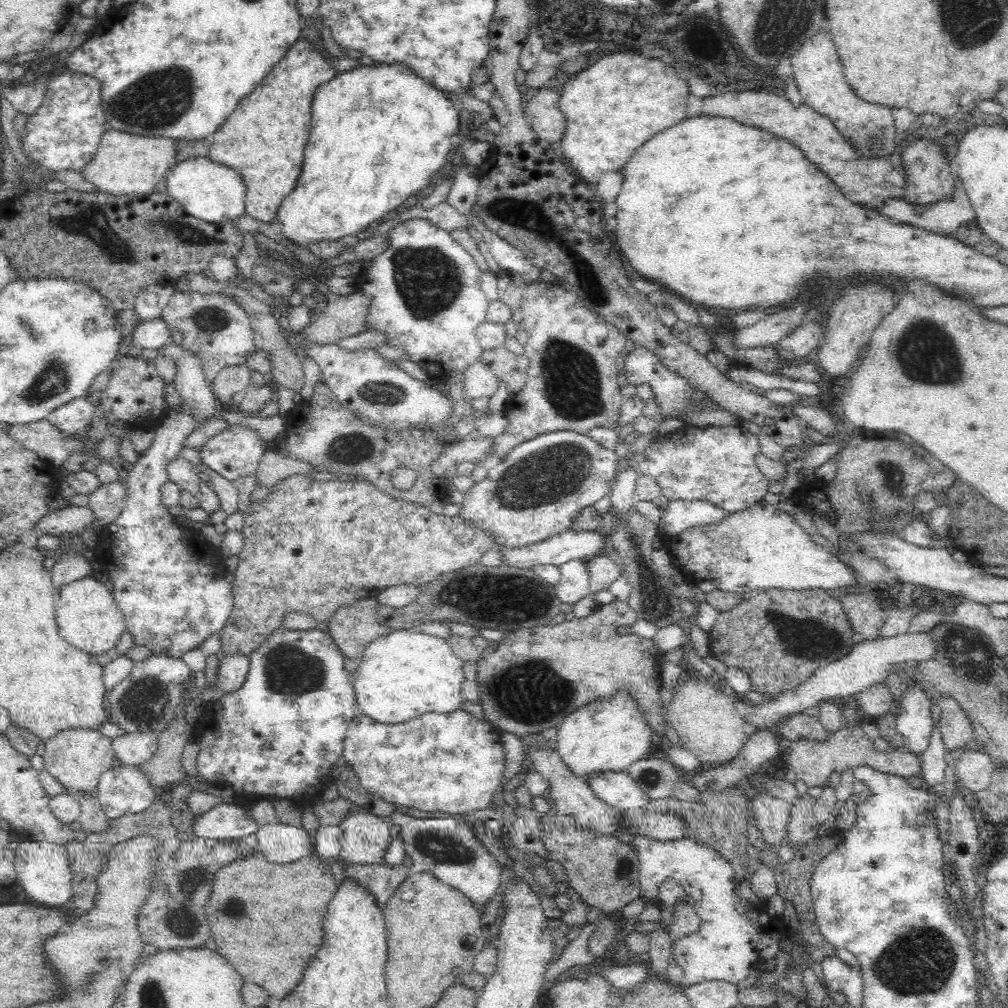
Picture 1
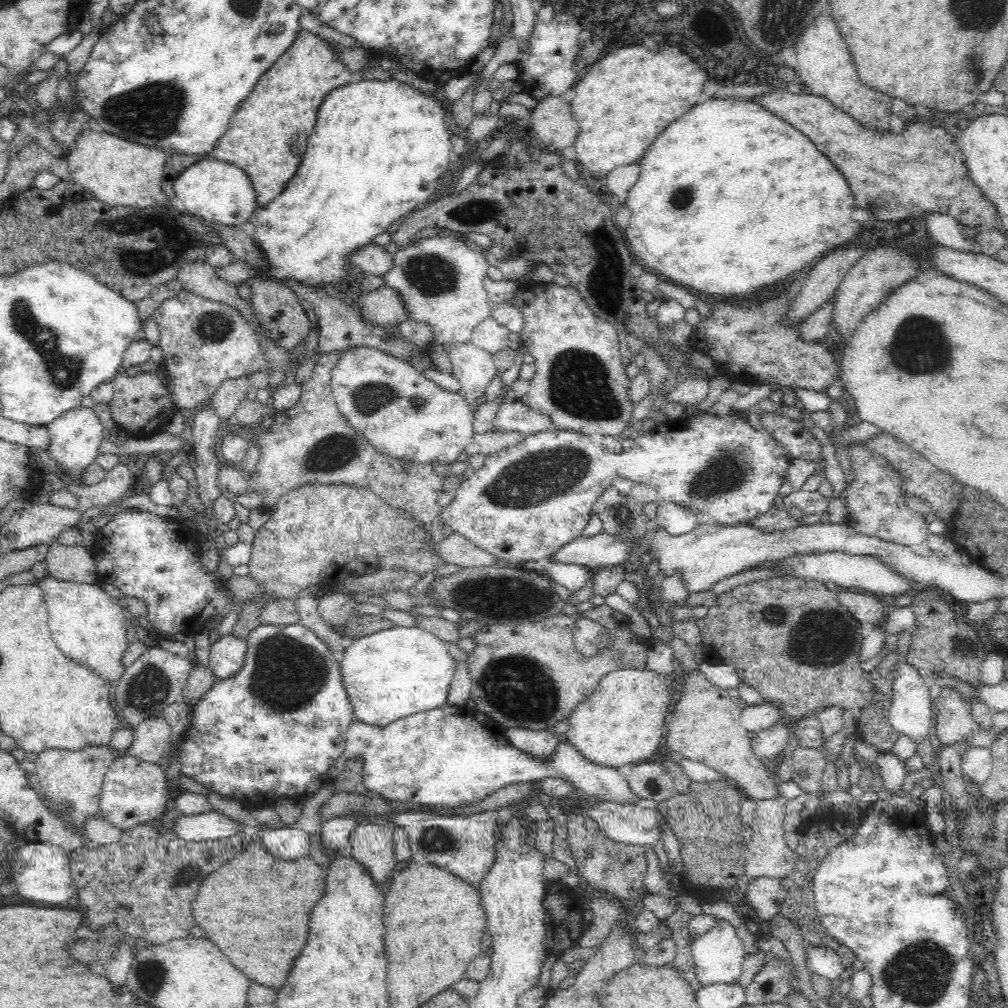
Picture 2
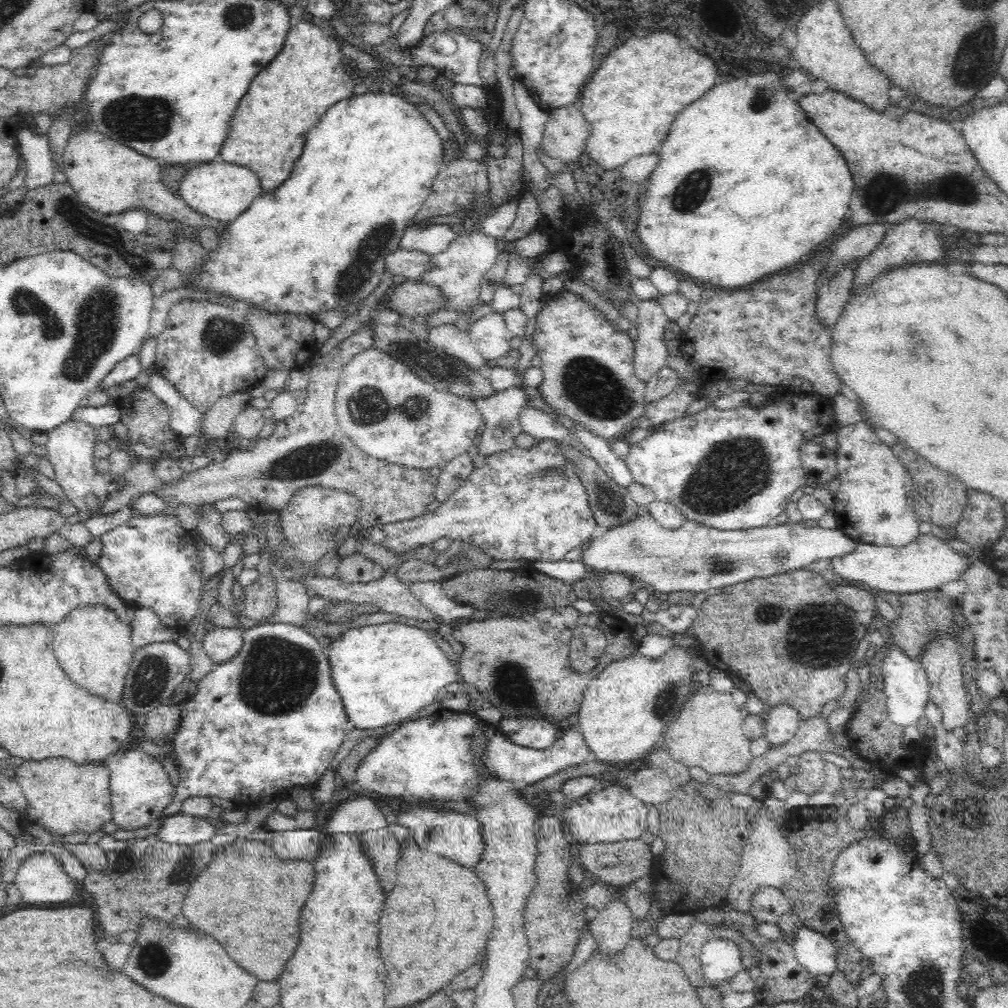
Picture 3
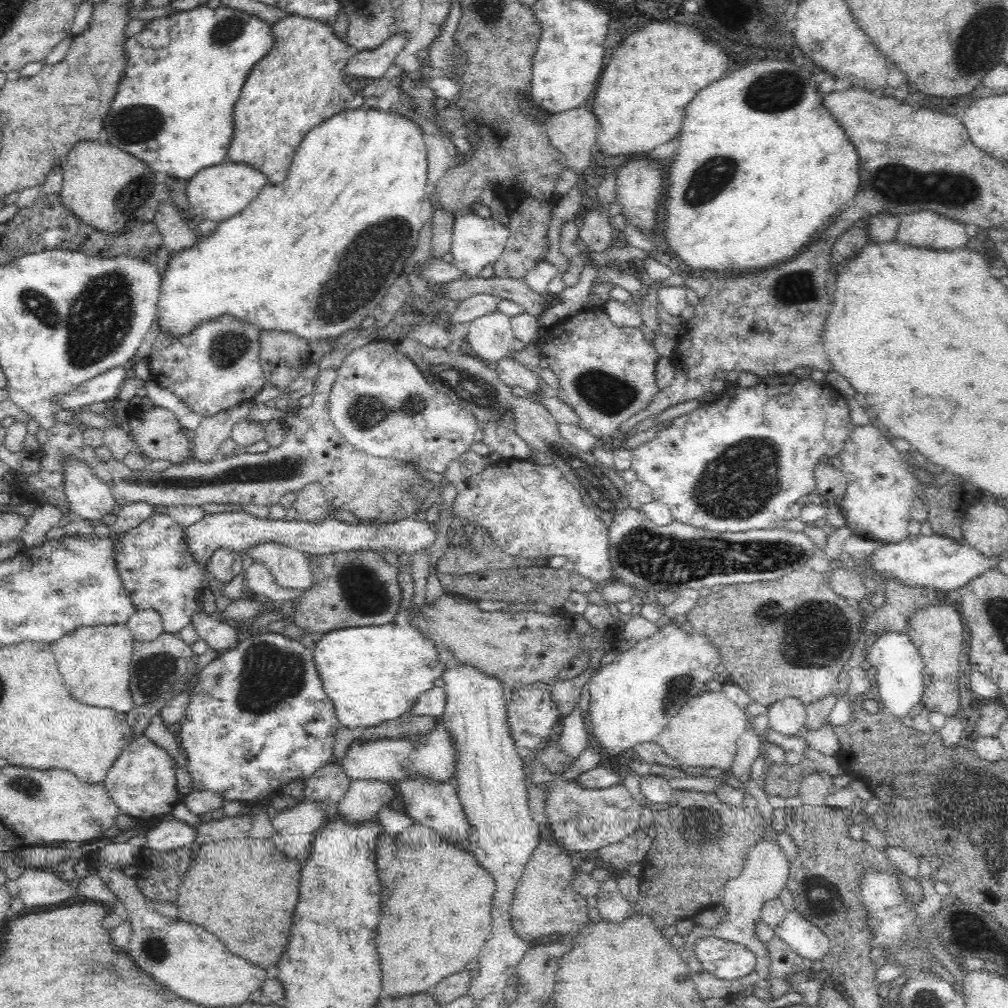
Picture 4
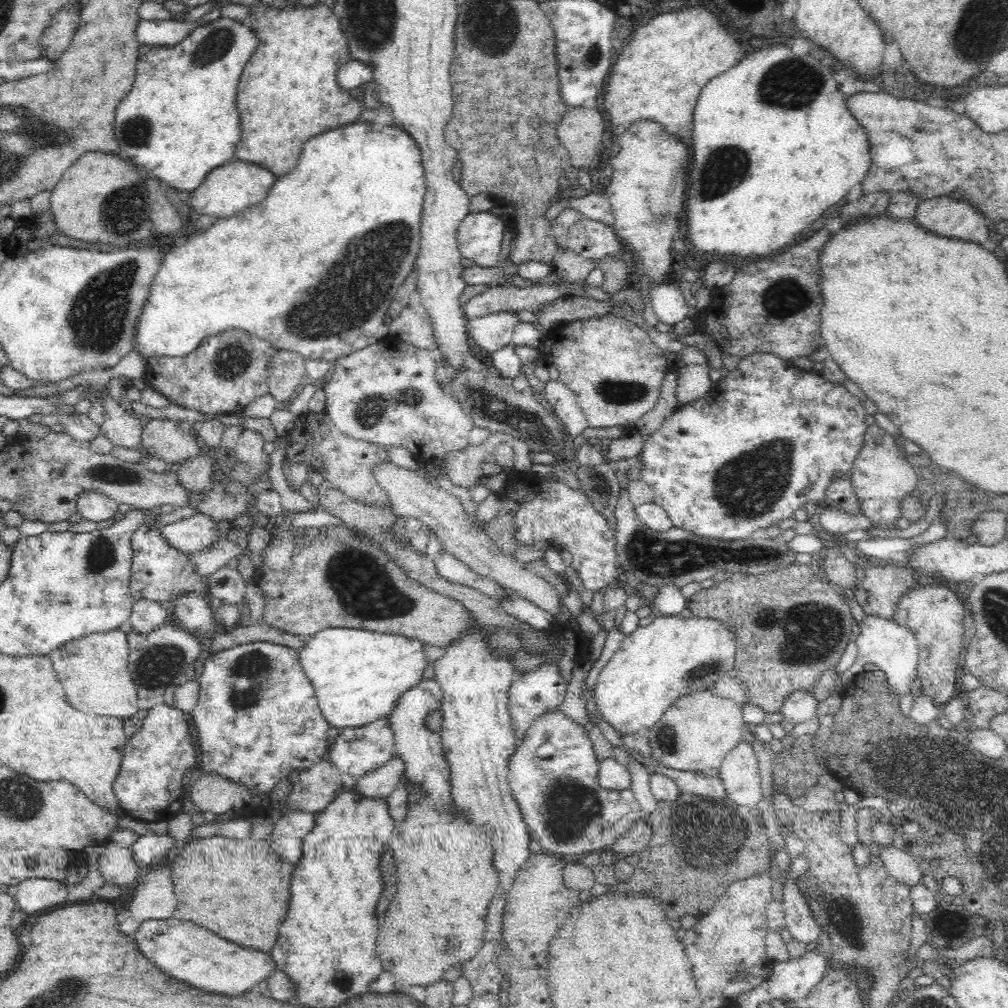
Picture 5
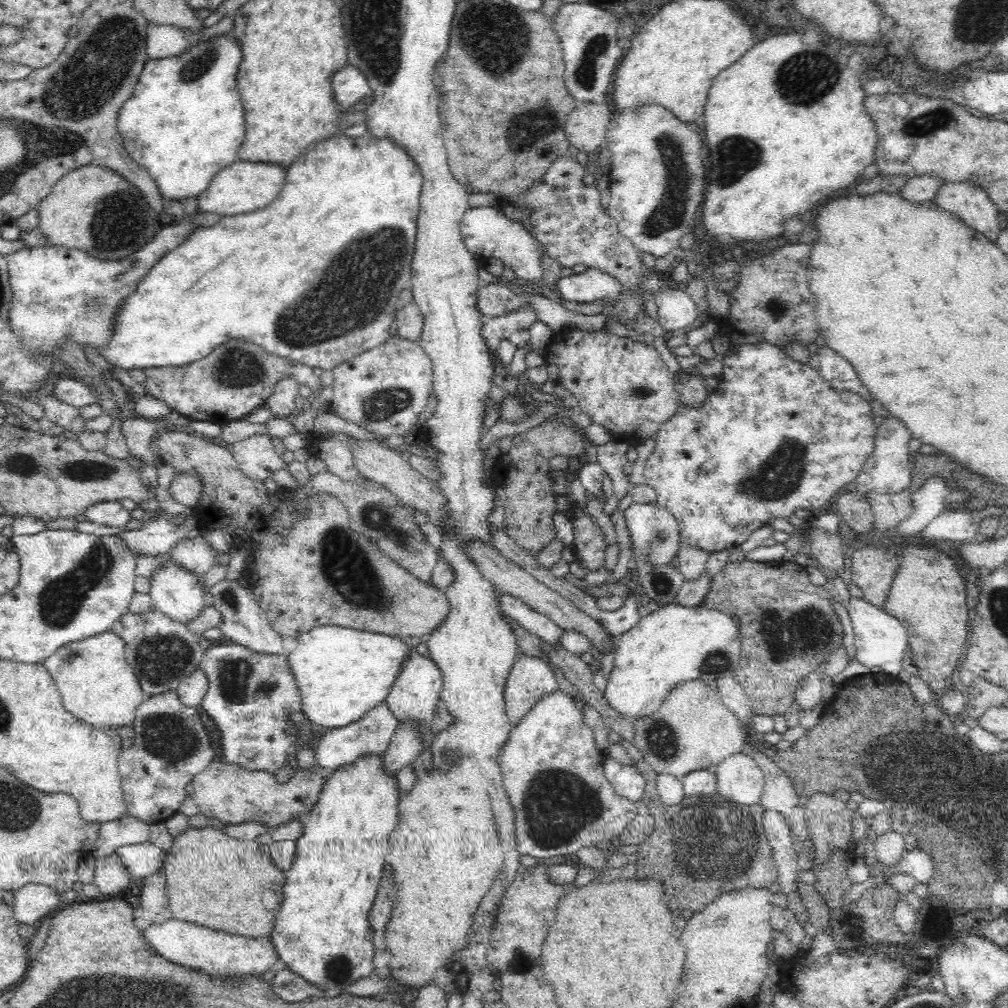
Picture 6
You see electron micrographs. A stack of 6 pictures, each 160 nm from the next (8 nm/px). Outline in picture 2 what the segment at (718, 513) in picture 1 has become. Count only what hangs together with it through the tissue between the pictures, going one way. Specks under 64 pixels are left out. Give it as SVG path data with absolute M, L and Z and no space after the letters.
M659 501L656 525L670 536L680 536L699 526L697 514L685 506Z

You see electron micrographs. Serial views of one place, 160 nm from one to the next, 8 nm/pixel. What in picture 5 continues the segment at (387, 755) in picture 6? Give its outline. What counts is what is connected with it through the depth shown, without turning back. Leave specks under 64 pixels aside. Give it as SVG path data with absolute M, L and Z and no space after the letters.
M394 755L383 767L356 777L352 789L366 799L386 800L402 782L402 761Z

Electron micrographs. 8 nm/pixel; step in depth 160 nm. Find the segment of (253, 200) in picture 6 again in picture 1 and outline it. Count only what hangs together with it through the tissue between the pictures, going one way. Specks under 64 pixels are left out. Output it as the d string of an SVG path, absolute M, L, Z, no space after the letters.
M190 158L178 161L166 172L166 192L182 205L184 212L194 218L206 221L228 223L245 214L243 179L227 166L212 162L209 158Z

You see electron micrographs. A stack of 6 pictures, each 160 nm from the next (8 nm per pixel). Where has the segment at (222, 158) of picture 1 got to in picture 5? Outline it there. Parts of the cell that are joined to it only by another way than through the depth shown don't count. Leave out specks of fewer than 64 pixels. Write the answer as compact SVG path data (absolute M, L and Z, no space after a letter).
M255 3L251 6L251 16L248 17L247 24L252 31L256 33L256 37L260 39L260 45L254 51L254 54L250 57L250 60L246 63L243 68L241 78L239 80L239 85L237 88L238 98L236 98L236 106L238 106L238 112L240 112L240 128L242 128L242 136L240 136L240 144L236 146L236 152L234 152L233 160L236 161L246 161L255 165L260 165L264 167L278 178L288 174L296 166L298 162L298 156L300 156L300 150L304 146L304 142L308 140L308 136L316 136L316 134L322 134L326 130L332 130L332 128L338 128L339 125L344 125L350 122L356 122L361 118L361 112L366 107L364 107L363 97L352 97L349 90L342 88L336 82L336 72L342 64L346 64L348 60L351 60L349 53L348 42L343 34L341 27L341 22L339 21L338 15L332 13L327 5L318 5L313 9L302 9L302 7L284 7L283 9L276 9L276 7L266 7L259 3Z

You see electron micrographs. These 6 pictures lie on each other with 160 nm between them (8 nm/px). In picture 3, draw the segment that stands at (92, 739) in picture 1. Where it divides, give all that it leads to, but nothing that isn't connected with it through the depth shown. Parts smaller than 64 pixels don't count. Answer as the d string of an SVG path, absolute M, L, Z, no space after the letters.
M63 756L44 760L24 761L17 767L14 782L20 785L29 807L25 814L58 837L71 832L100 831L100 826L112 820L109 791L110 771L104 762L88 760L76 764Z

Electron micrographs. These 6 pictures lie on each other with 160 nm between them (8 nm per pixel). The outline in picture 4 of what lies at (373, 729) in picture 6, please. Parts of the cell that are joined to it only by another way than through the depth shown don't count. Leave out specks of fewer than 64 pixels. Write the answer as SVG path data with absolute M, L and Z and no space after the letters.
M440 720L426 734L410 734L400 739L378 739L373 743L353 740L346 757L339 762L344 765L345 773L351 781L390 783L390 786L397 789L398 784L406 779L424 777L434 783L452 783L456 786L453 738Z

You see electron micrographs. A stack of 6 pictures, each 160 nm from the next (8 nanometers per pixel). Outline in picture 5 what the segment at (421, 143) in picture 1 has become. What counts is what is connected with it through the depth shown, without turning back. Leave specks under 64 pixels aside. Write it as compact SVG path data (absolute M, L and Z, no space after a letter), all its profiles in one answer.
M359 118L356 122L339 125L338 128L332 128L332 130L326 130L326 132L322 132L322 134L316 134L316 136L308 138L308 142L306 142L304 148L302 148L302 156L300 156L300 160L298 160L296 166L294 166L288 174L279 177L274 184L268 188L266 198L264 198L262 202L248 206L248 208L244 208L244 210L241 210L239 213L233 214L228 218L217 219L208 230L202 230L201 233L197 233L191 237L188 236L186 240L176 243L176 246L165 254L160 270L156 273L156 276L152 281L148 302L145 304L137 324L135 350L144 356L147 356L148 359L152 356L186 356L188 352L192 352L192 350L198 348L198 344L200 344L202 338L212 336L212 334L218 334L218 332L224 332L224 330L228 330L228 328L239 328L240 330L245 330L245 332L256 335L258 338L264 339L266 342L269 342L274 349L281 348L282 350L297 352L298 354L301 354L306 361L328 360L330 363L336 359L348 356L348 354L352 354L352 352L356 352L356 350L360 350L365 346L370 346L370 344L374 344L374 342L378 342L380 338L384 338L384 336L390 334L387 321L385 321L388 319L386 310L388 310L390 302L394 300L394 296L398 293L398 288L400 288L400 285L404 282L404 278L406 278L406 276L412 272L412 269L415 268L415 260L419 255L420 250L421 216L426 191L425 170L423 169L421 150L416 144L416 141L395 123L391 125L381 125L380 123L374 123L373 121L370 122L363 118Z

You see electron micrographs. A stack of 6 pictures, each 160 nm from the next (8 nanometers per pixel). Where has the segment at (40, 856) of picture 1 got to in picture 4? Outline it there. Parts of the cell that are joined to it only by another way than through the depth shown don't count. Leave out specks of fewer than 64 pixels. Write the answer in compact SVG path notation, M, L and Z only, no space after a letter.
M44 868L24 870L17 876L16 884L20 889L18 896L26 908L58 904L74 895L68 881Z

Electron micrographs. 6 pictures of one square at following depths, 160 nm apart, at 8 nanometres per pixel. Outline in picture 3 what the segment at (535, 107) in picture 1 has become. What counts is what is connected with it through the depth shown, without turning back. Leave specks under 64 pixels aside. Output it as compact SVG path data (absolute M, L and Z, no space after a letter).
M578 103L560 106L548 111L548 120L542 130L541 146L550 158L564 163L576 161L584 152L590 125L586 123Z

